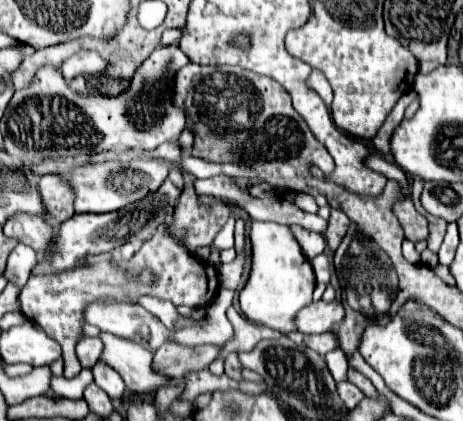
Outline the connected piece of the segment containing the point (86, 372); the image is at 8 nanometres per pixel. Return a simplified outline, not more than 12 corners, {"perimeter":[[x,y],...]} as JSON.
{"perimeter":[[92,370],[72,379],[52,377],[50,388],[63,398],[83,398]]}

